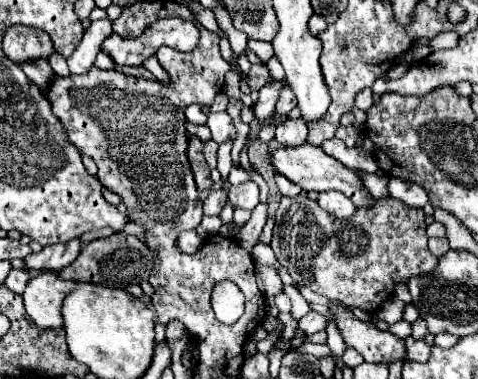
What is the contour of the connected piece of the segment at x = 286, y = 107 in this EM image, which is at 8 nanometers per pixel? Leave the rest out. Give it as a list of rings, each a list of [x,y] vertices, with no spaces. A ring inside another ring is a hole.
[[[285,83],[285,89],[281,89],[281,97],[279,97],[279,101],[277,101],[277,105],[275,105],[275,113],[273,113],[273,117],[267,117],[265,121],[261,121],[261,125],[273,125],[273,123],[277,121],[277,117],[287,115],[295,105],[297,105],[297,99],[293,97],[291,87]]]

